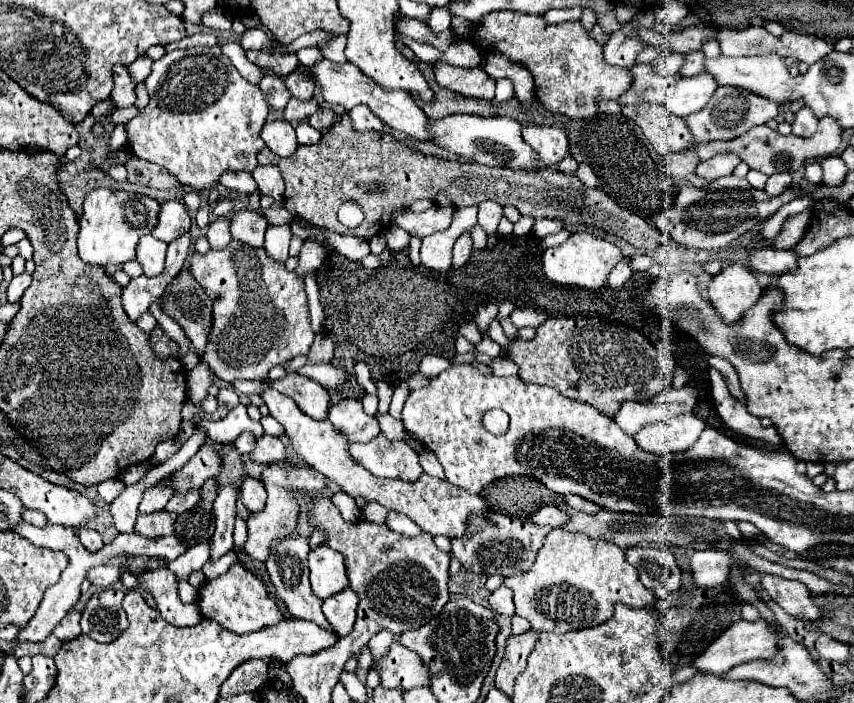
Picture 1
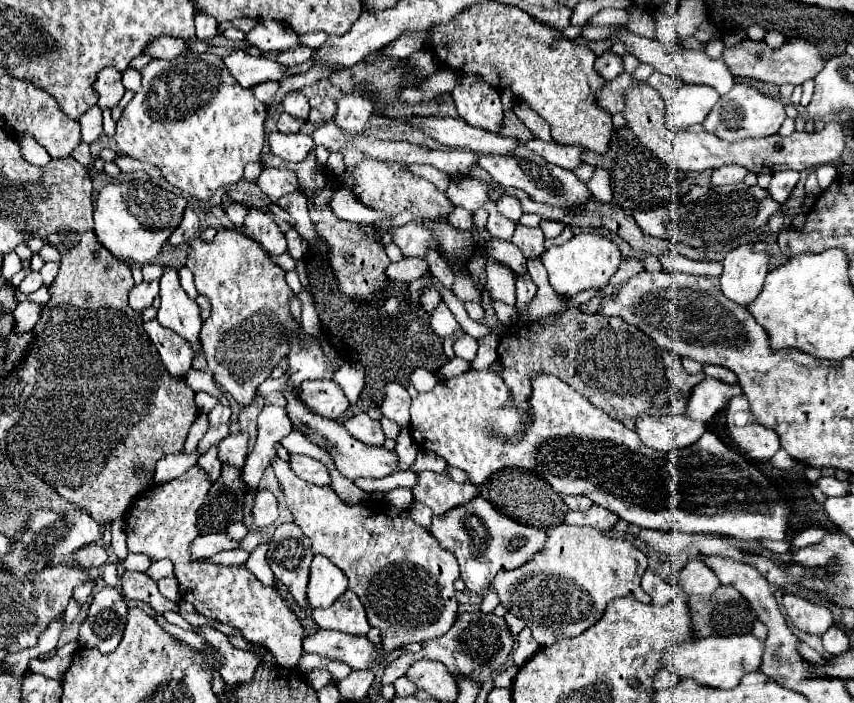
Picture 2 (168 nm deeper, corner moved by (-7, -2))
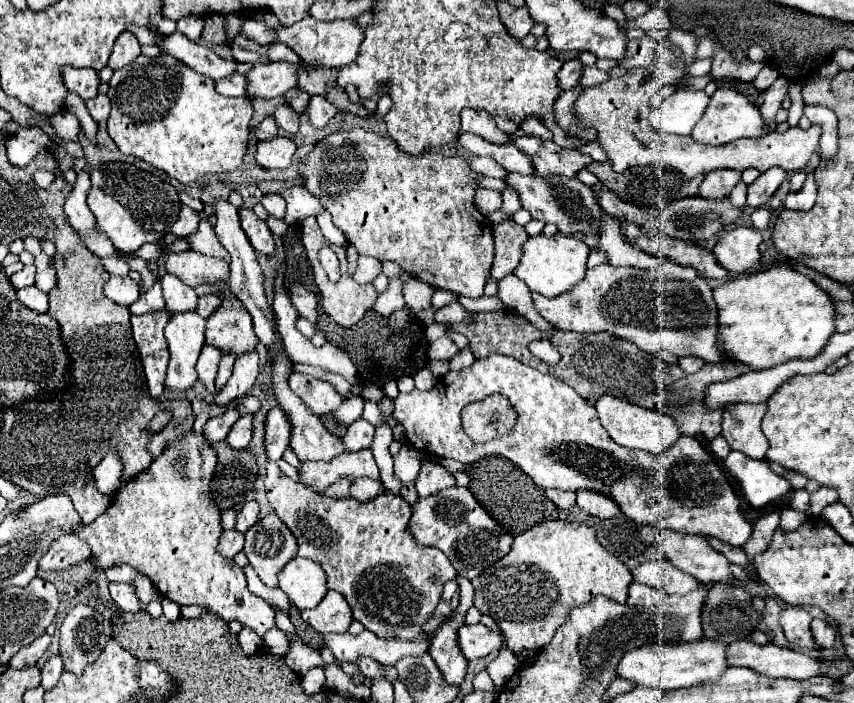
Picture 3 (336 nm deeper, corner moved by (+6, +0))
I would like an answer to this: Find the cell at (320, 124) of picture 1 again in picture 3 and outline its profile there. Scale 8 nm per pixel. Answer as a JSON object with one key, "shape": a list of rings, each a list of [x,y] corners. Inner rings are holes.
{"shape":[[[290,89],[286,93],[286,103],[296,111],[296,113],[304,113],[308,109],[308,103],[310,103],[310,95],[300,91],[300,89]]]}

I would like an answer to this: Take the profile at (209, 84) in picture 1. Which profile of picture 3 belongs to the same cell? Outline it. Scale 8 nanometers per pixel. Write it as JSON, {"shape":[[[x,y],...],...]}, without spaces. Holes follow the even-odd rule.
{"shape":[[[140,55],[136,61],[132,61],[128,67],[116,69],[112,79],[110,79],[110,91],[108,97],[112,101],[112,111],[108,117],[108,135],[112,137],[112,141],[118,145],[118,149],[124,155],[134,155],[146,163],[150,163],[152,167],[160,169],[162,173],[166,173],[170,177],[170,181],[178,181],[180,185],[190,185],[194,183],[198,177],[204,175],[212,175],[212,173],[224,173],[224,171],[236,171],[242,165],[242,157],[246,153],[246,141],[248,141],[248,133],[250,133],[250,119],[252,119],[252,103],[248,97],[224,97],[216,91],[216,83],[188,67],[184,67],[184,63],[180,63],[178,59],[172,59],[172,55],[160,55],[160,57],[146,57]]]}

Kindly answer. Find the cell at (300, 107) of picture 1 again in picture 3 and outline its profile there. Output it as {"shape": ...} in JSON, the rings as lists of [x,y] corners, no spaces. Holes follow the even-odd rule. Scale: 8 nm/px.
{"shape":[[[268,115],[268,117],[266,117],[266,119],[256,127],[254,135],[256,135],[256,139],[260,139],[260,141],[274,139],[274,137],[278,135],[278,125],[276,125],[274,117],[272,117],[272,115]]]}

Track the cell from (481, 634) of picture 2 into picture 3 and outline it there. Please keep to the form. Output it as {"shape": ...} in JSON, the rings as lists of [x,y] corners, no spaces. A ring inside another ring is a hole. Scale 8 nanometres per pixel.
{"shape":[[[482,623],[476,625],[462,625],[458,629],[458,647],[466,661],[488,657],[492,651],[498,651],[502,645],[502,637]]]}

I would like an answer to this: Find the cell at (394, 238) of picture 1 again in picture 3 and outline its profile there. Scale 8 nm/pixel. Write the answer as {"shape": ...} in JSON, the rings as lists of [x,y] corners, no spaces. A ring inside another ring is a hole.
{"shape":[[[354,129],[354,131],[332,133],[328,137],[324,137],[318,145],[314,145],[312,153],[308,155],[308,161],[300,163],[300,173],[306,179],[304,187],[320,199],[320,203],[324,205],[326,211],[330,211],[330,215],[334,219],[334,225],[344,231],[346,239],[360,251],[360,255],[370,255],[370,257],[376,257],[376,259],[396,261],[402,267],[402,271],[414,275],[420,281],[426,281],[428,285],[432,285],[436,289],[446,289],[446,291],[452,291],[456,295],[464,295],[464,297],[472,297],[472,299],[478,299],[478,297],[484,295],[484,283],[486,283],[486,277],[490,273],[492,259],[494,259],[492,223],[482,213],[478,213],[478,209],[474,207],[474,189],[476,189],[476,185],[474,185],[472,179],[476,177],[476,173],[470,171],[468,161],[464,157],[446,157],[446,155],[434,153],[434,151],[424,151],[420,157],[412,157],[412,155],[402,153],[398,149],[398,145],[388,137],[382,137],[382,135],[366,131],[366,129]]]}

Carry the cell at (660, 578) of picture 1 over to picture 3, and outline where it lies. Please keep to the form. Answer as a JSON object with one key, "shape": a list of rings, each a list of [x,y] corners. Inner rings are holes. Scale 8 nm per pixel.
{"shape":[[[632,581],[630,583],[630,597],[628,597],[628,605],[632,607],[652,607],[656,603],[660,603],[664,597],[662,591],[656,591],[654,587],[642,585]]]}

